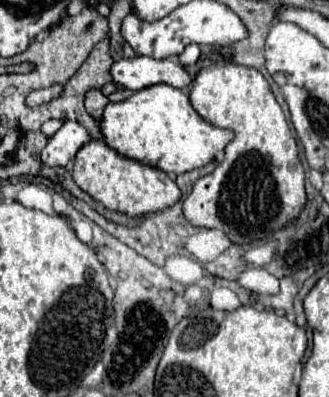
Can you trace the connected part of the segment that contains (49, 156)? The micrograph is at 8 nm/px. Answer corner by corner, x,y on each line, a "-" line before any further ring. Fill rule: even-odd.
66,120
62,128
48,138
46,148
42,150
42,162
52,168
66,166
76,156
78,148
82,148
82,144
86,144
88,140
90,136
82,124

